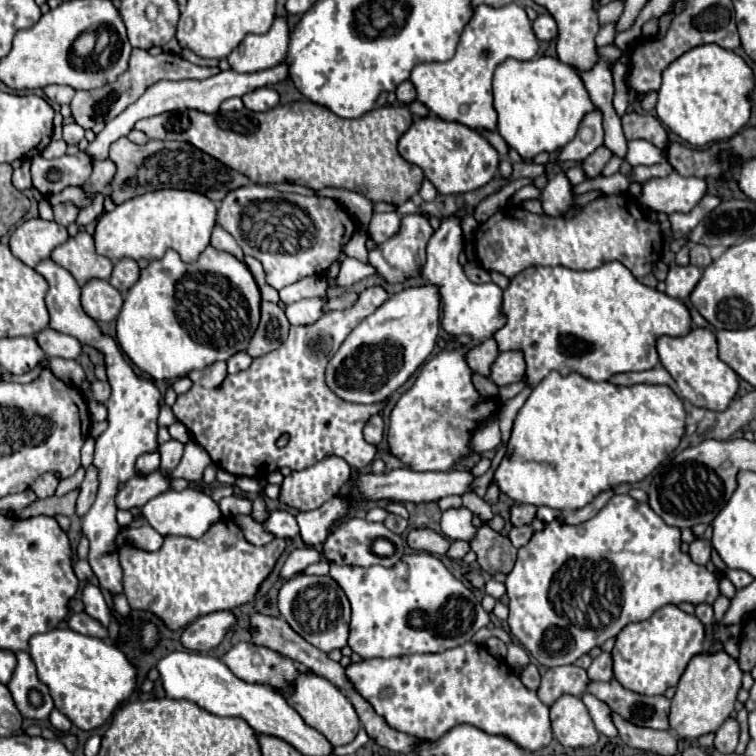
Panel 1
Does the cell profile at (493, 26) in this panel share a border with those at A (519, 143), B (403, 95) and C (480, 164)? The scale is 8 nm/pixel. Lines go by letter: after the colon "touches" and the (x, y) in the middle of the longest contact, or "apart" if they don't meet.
A: touches (492, 83)
B: touches (414, 88)
C: touches (455, 120)

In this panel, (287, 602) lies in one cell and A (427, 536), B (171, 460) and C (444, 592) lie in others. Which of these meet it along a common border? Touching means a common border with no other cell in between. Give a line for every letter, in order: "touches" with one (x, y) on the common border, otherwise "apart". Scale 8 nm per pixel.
A: apart
B: apart
C: touches (348, 602)

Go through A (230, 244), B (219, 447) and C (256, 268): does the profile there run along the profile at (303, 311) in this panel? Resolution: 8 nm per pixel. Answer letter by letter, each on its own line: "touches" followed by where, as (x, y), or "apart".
A: apart
B: touches (308, 324)
C: apart

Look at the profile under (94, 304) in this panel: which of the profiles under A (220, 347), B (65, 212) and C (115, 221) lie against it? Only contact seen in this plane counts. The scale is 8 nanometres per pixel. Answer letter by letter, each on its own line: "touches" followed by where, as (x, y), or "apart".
A: touches (121, 307)
B: apart
C: apart

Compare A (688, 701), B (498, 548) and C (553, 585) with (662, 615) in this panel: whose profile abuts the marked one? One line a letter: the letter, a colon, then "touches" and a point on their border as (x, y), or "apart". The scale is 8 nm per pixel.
A: touches (686, 666)
B: apart
C: touches (645, 618)

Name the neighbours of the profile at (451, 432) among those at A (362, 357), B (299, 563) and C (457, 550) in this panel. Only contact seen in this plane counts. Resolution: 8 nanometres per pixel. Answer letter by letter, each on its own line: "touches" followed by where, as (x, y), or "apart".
A: touches (423, 362)
B: apart
C: apart

